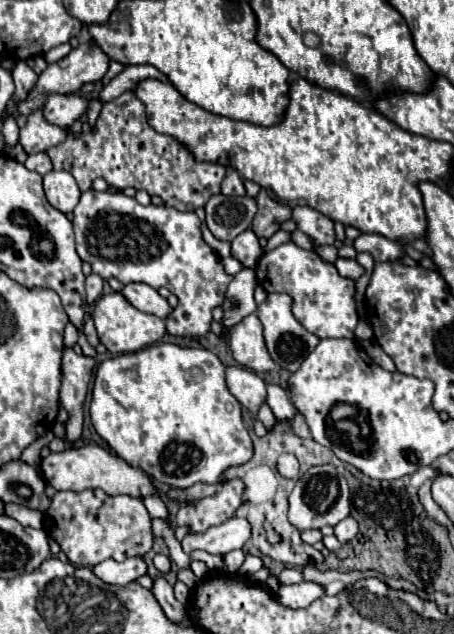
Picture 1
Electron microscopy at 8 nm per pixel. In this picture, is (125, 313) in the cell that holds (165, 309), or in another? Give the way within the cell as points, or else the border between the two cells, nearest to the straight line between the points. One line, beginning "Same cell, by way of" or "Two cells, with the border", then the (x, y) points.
Two cells, with the border (121, 292), (137, 310), (147, 314), (154, 314), (165, 321)

